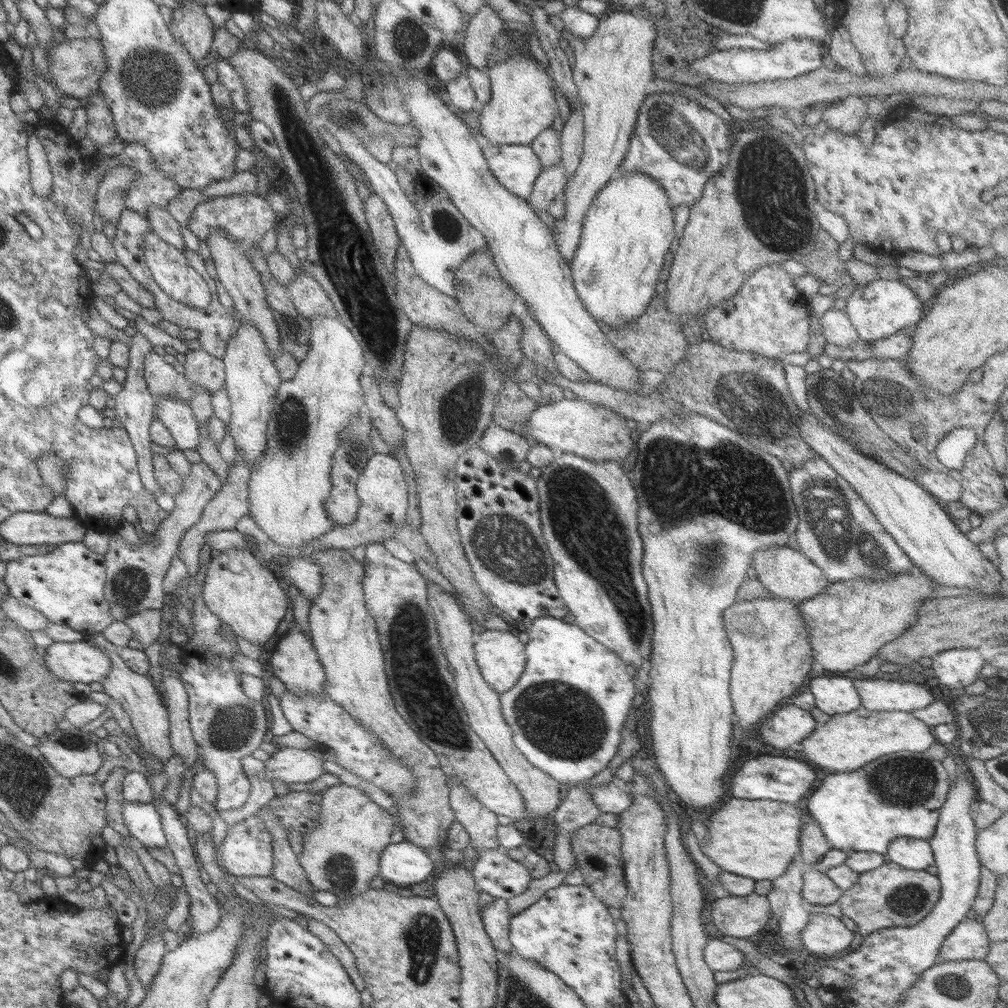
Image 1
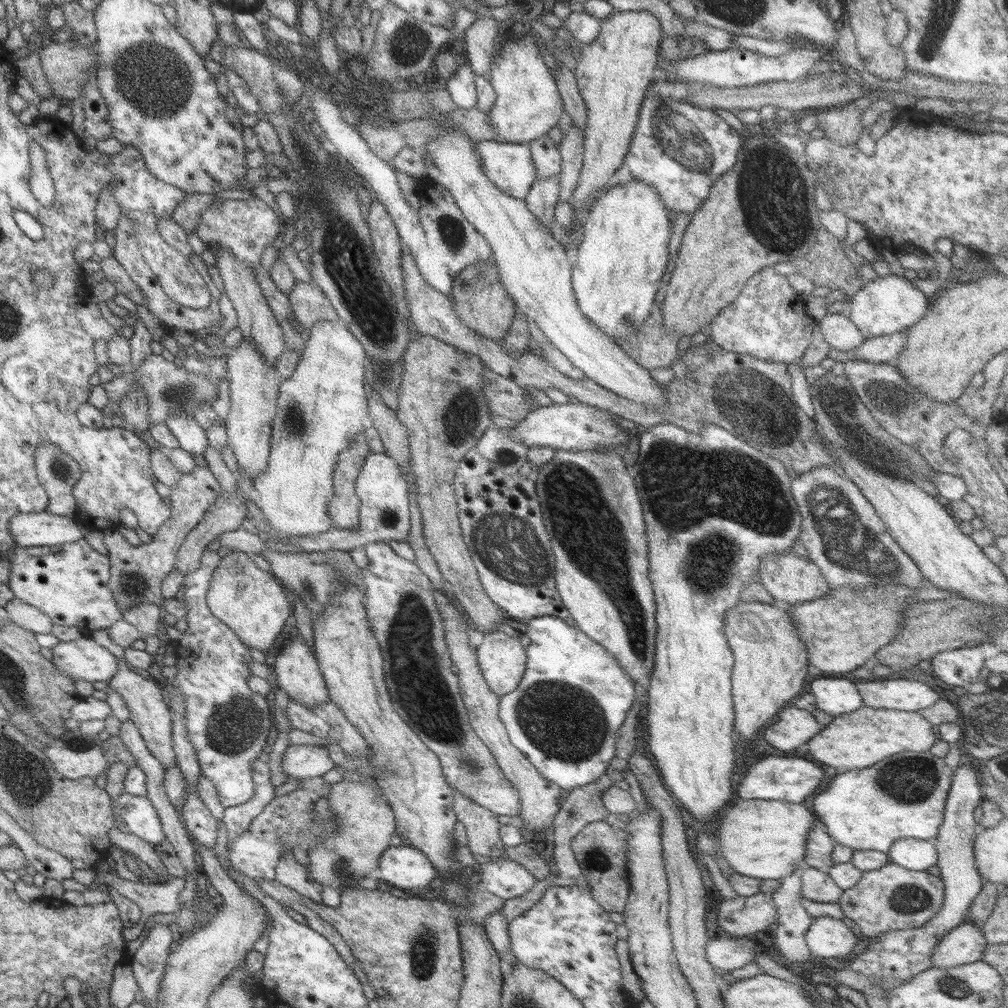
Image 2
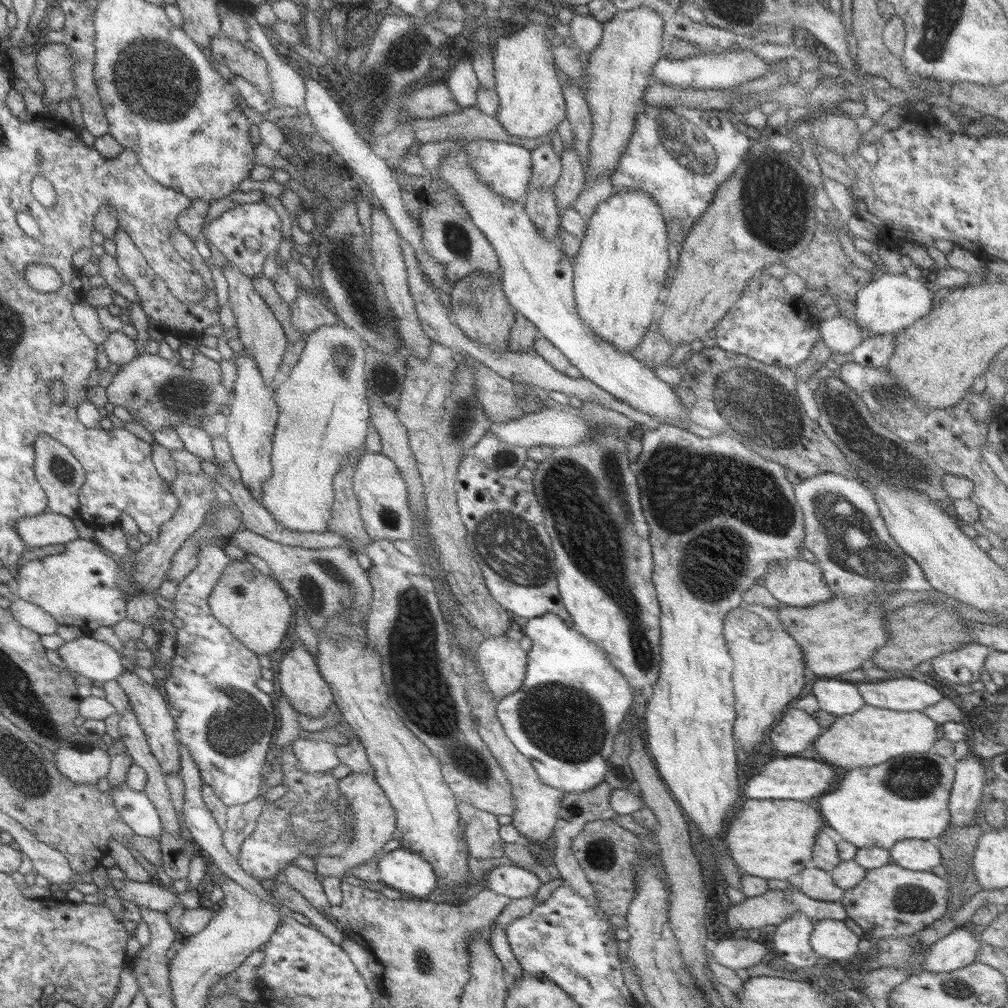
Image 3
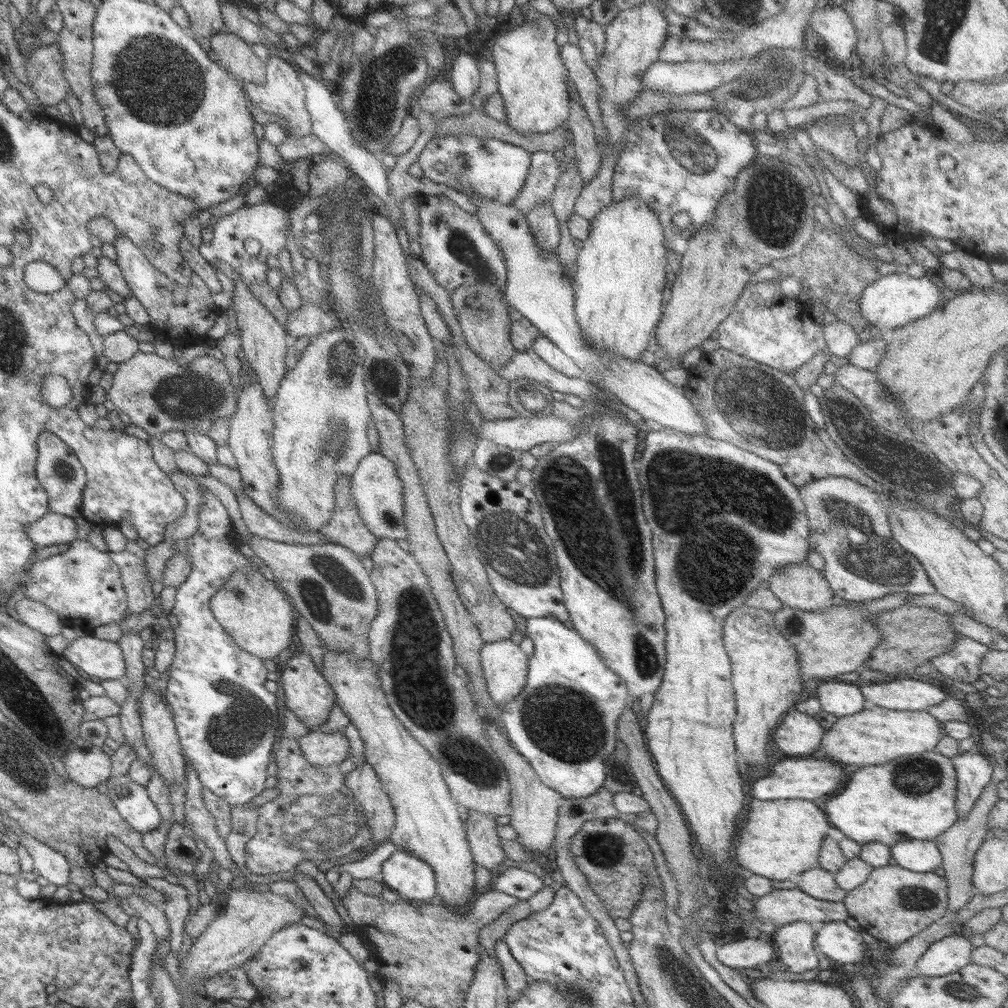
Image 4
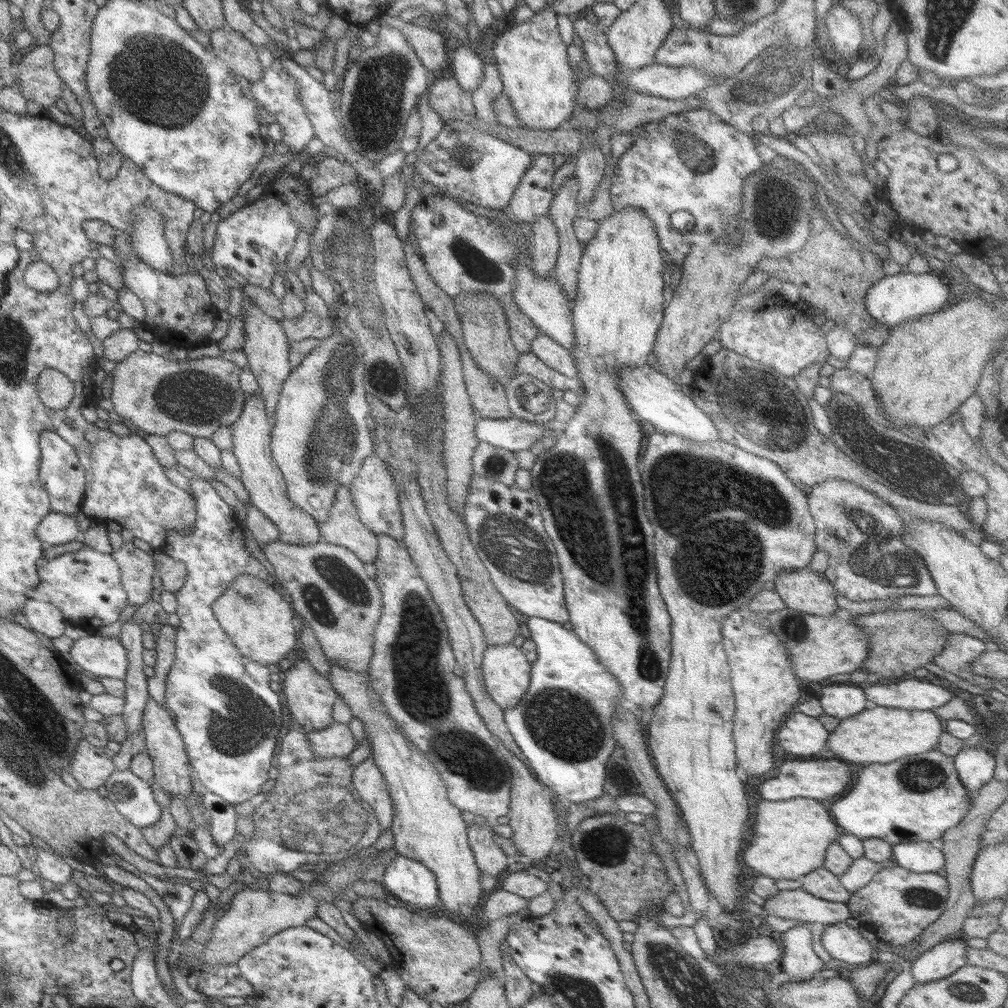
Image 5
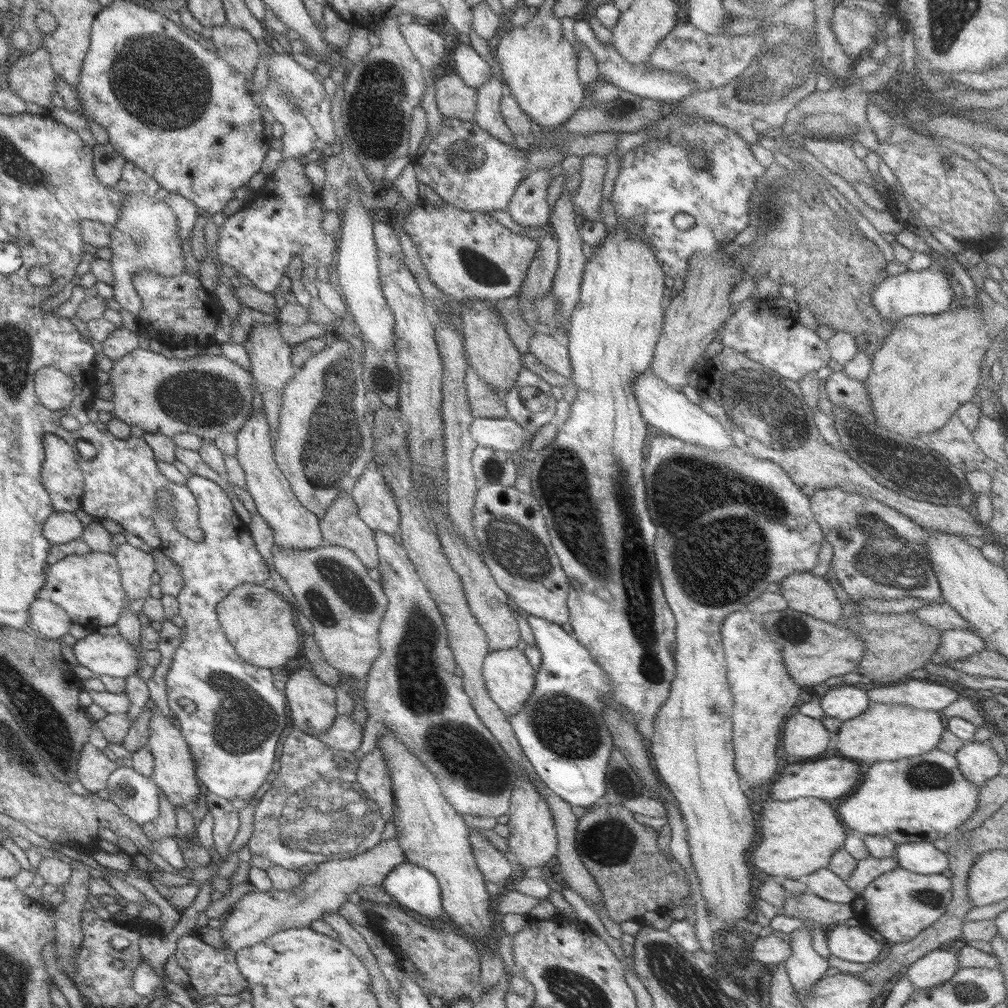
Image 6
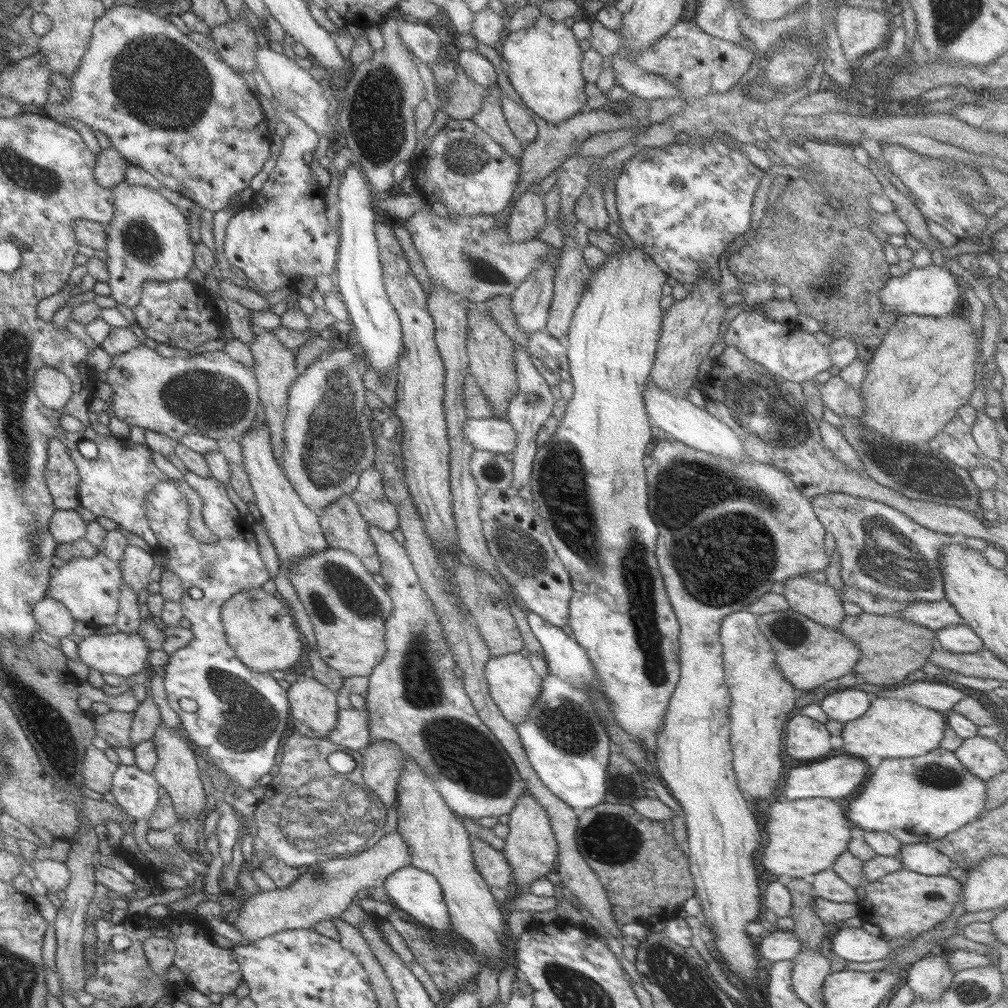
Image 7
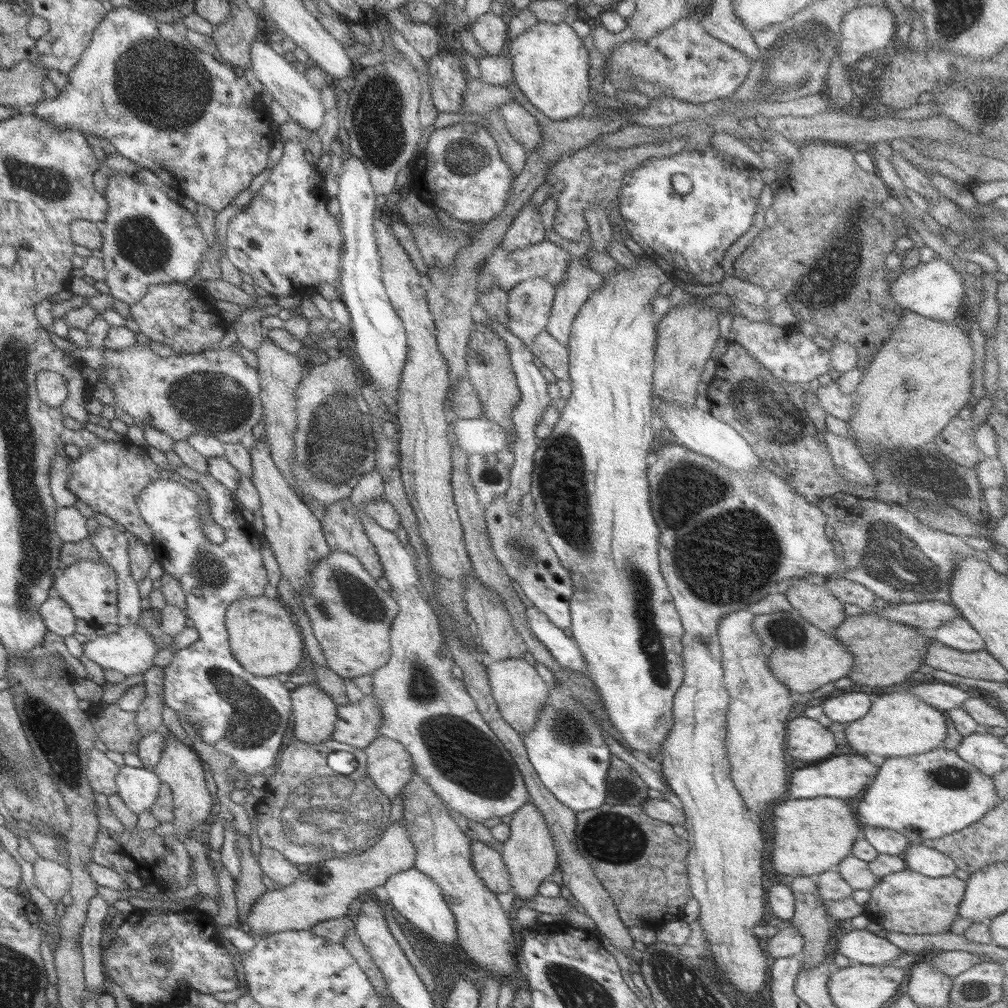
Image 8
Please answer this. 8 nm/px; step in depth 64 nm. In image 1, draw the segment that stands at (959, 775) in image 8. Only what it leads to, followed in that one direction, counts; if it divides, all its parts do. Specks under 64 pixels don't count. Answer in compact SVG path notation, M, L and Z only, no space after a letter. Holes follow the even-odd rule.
M898 752L898 754L882 756L880 760L856 772L830 774L808 798L808 812L810 818L820 826L824 838L828 840L832 849L850 853L875 852L885 855L888 845L895 839L928 841L932 838L951 783L948 779L948 771L944 769L940 760L934 760L928 752L918 754Z

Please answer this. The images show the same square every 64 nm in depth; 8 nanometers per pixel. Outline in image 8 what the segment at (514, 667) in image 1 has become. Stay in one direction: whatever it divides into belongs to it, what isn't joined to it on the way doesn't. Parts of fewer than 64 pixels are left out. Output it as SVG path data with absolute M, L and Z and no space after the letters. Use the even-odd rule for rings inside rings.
M509 658L500 662L488 660L485 669L492 697L496 702L502 719L518 735L521 737L525 736L528 731L532 731L536 727L538 713L546 707L550 686L546 682L543 682L543 679L537 674L536 669L523 658Z

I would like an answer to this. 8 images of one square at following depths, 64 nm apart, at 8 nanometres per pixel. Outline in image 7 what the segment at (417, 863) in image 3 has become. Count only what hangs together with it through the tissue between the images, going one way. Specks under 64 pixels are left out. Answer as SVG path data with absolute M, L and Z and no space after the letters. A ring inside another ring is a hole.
M412 865L406 866L388 876L384 881L383 887L394 908L399 908L400 911L406 912L420 926L433 932L436 936L448 936L453 932L441 886L436 878L428 874L428 872L414 868Z

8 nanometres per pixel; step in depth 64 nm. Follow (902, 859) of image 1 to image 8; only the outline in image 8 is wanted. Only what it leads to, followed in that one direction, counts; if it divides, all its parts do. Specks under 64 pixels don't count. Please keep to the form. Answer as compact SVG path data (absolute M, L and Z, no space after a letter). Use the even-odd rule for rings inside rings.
M911 843L902 857L908 869L928 878L954 875L957 868L956 863L949 856L921 843Z

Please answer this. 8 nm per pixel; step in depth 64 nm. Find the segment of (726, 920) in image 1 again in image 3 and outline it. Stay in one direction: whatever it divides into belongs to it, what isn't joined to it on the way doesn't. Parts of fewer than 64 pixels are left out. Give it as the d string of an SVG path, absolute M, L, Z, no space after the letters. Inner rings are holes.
M778 889L776 891L768 890L760 896L746 897L744 902L733 904L730 909L726 911L726 920L728 927L734 931L737 929L763 929L764 926L768 926L768 924L772 924L772 926L782 924L782 922L789 918L794 912L801 912L801 914L809 918L814 924L826 919L844 921L845 918L849 917L844 905L839 902L814 900L814 898L810 898L806 896L806 894L802 894L802 892L794 891L788 894L785 893L784 890Z

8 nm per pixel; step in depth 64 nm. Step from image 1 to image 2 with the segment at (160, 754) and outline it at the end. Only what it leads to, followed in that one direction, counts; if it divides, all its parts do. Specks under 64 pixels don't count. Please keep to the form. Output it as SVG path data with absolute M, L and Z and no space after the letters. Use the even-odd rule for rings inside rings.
M117 658L117 663L119 664L118 671L108 682L107 689L114 690L122 696L122 700L126 702L126 708L129 710L130 720L138 728L138 732L152 756L162 764L165 770L174 767L176 754L172 746L172 720L161 680L142 678L128 669L119 658Z

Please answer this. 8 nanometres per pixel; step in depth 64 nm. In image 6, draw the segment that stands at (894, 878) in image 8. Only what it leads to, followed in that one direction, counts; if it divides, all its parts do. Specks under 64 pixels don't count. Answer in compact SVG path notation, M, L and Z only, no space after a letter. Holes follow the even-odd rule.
M897 866L894 870L885 872L869 882L853 900L852 906L855 912L854 917L863 926L880 932L888 941L888 945L891 945L912 940L919 932L934 924L947 911L952 897L952 881L948 877L940 874L921 875Z

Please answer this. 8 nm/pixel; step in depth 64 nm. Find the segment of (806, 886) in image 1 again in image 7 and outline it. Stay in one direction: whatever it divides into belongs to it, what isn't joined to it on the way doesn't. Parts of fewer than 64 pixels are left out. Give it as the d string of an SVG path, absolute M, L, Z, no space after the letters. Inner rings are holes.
M832 868L823 870L813 875L805 876L804 879L811 884L812 894L817 898L823 898L830 902L857 903L856 891L846 884Z

